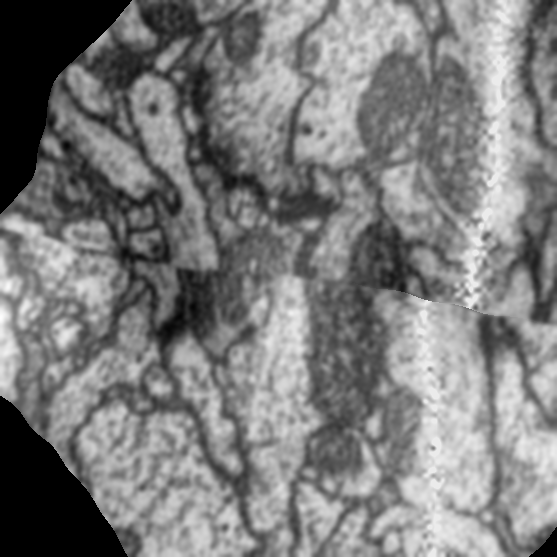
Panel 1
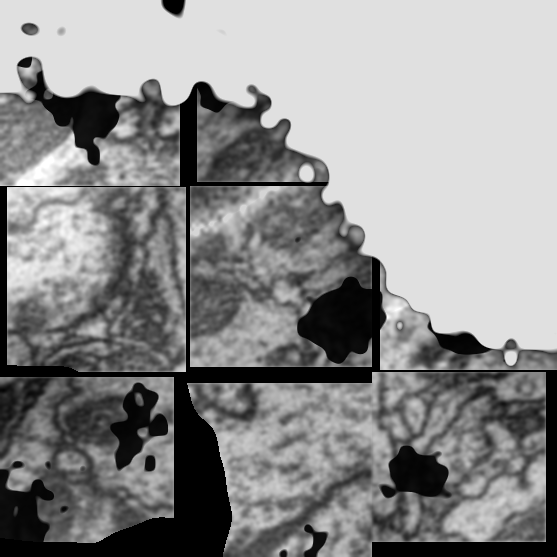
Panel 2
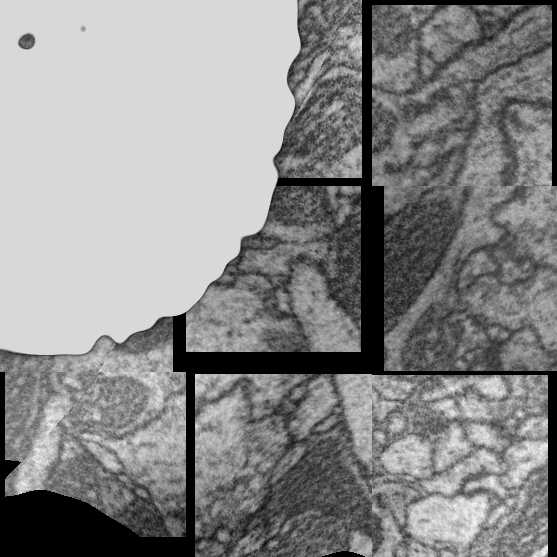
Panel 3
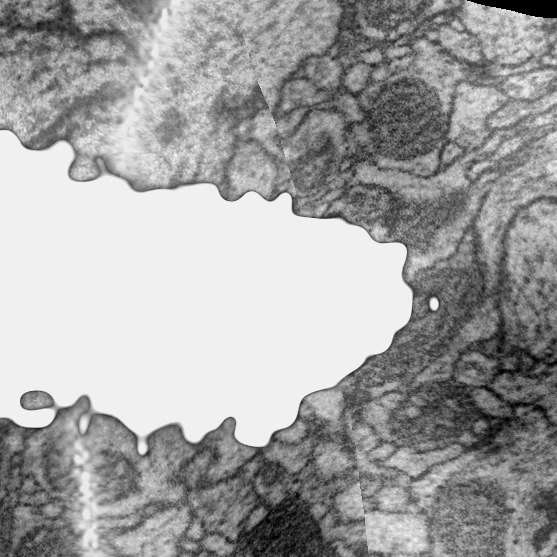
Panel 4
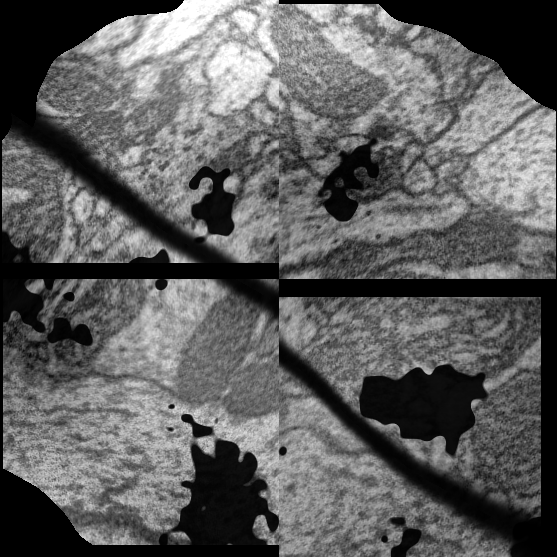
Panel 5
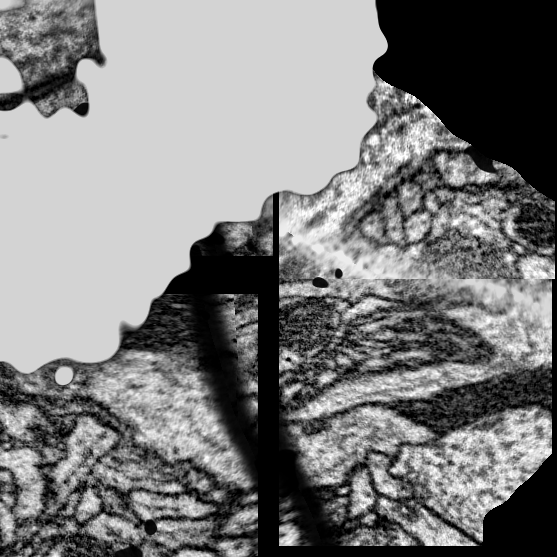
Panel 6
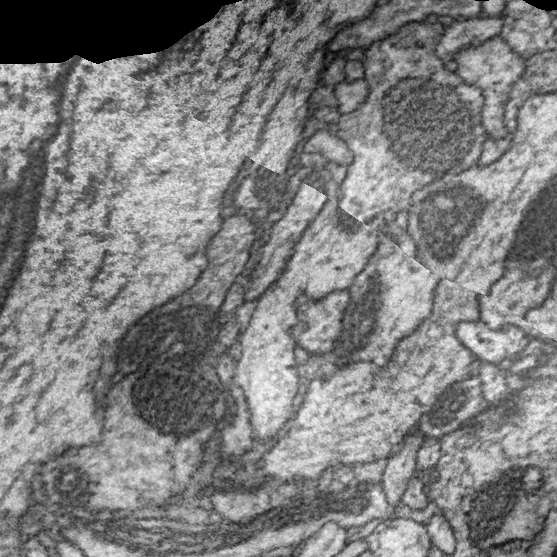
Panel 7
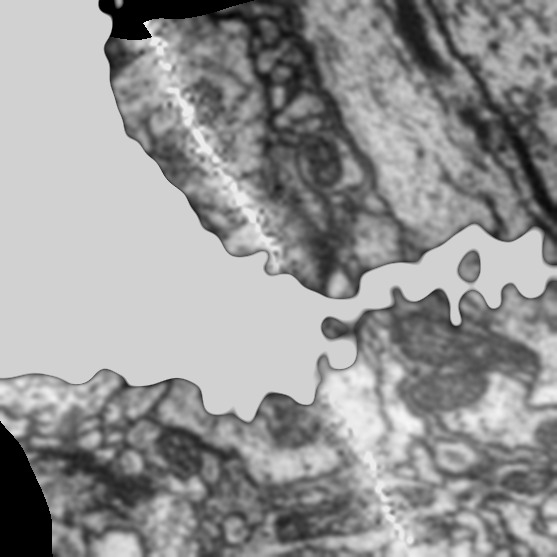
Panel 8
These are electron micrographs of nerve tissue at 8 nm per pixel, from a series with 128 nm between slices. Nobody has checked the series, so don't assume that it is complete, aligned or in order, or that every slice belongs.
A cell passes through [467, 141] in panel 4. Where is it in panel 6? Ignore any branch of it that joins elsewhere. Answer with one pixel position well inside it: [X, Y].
[544, 278]

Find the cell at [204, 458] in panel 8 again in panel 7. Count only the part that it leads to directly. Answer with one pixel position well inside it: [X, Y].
[399, 471]

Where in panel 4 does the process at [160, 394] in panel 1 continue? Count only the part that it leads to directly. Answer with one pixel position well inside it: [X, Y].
[474, 369]

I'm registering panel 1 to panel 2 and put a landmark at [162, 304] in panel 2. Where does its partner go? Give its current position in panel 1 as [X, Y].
[158, 140]

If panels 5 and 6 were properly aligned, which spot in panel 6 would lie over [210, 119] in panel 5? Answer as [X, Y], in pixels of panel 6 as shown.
[180, 554]

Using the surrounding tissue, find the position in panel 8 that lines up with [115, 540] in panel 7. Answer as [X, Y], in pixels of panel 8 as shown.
[520, 489]

